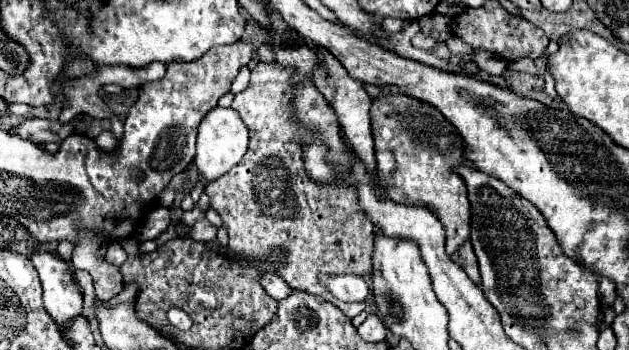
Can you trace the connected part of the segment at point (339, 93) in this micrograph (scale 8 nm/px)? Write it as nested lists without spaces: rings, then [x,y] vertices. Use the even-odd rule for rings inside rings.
[[[317,47],[317,51],[321,51],[321,55],[323,55],[323,67],[315,73],[315,85],[323,93],[327,103],[333,107],[333,111],[337,113],[339,125],[341,125],[345,137],[349,139],[351,147],[355,149],[355,153],[361,157],[361,161],[367,165],[367,169],[373,171],[375,169],[375,153],[373,153],[373,137],[371,137],[371,123],[369,123],[371,97],[363,89],[361,81],[349,77],[347,69],[337,61],[337,57],[333,57],[327,49],[321,49],[321,47]]]

